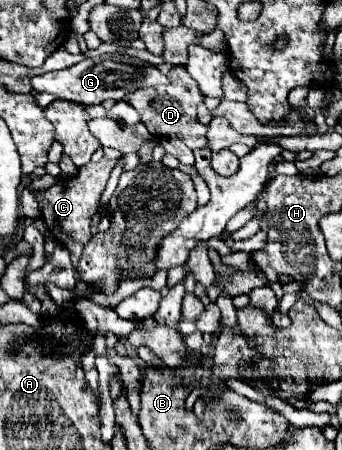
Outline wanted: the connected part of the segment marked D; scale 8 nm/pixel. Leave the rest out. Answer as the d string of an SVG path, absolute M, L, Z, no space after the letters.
M183 64L173 66L167 72L167 78L169 78L169 84L165 86L163 94L159 94L159 90L155 90L155 88L139 88L135 92L129 92L125 96L125 102L129 102L141 114L141 122L147 126L147 130L153 136L159 136L159 138L177 136L191 150L205 148L207 146L205 134L207 134L209 126L201 124L197 120L197 106L203 104L203 100L205 100L203 92L197 88L197 82L189 76L189 72L185 70Z

